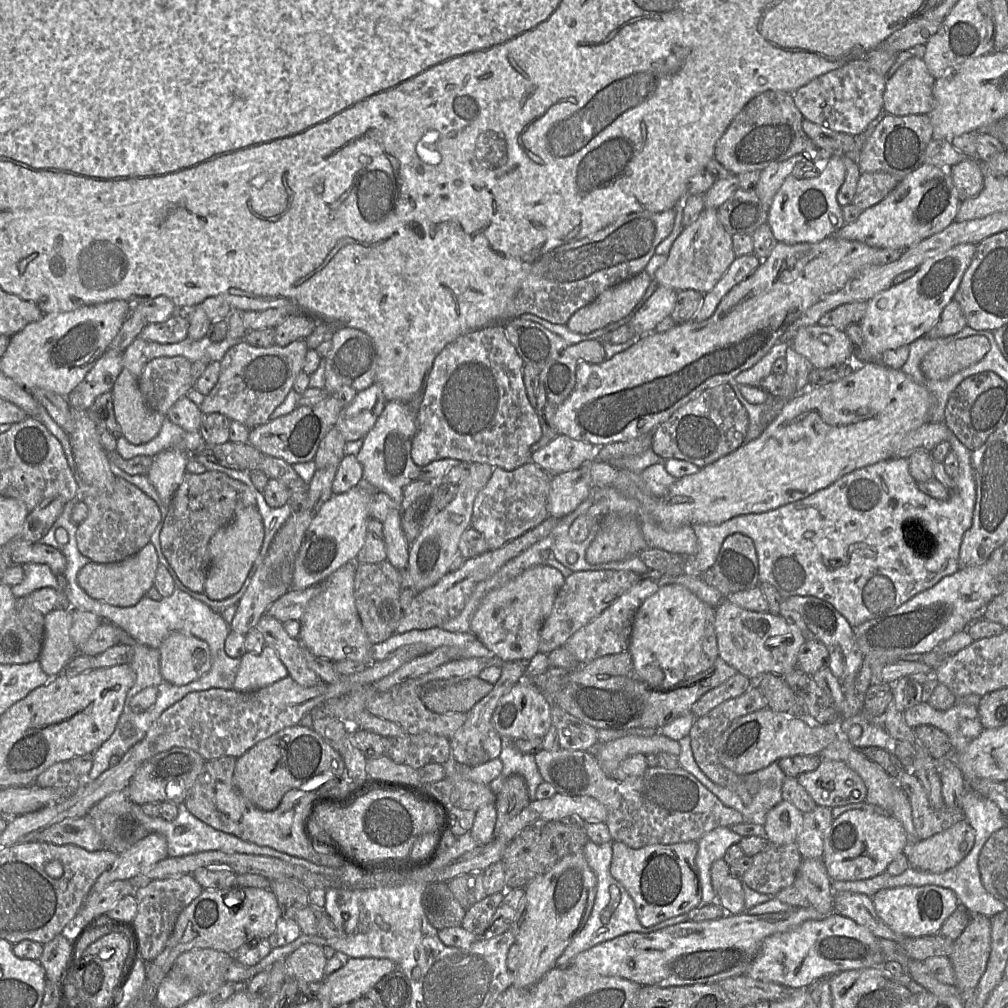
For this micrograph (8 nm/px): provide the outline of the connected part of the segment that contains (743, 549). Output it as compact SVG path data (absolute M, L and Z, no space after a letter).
M740 533L728 536L716 562L701 577L725 599L733 593L759 587L758 558L752 540Z

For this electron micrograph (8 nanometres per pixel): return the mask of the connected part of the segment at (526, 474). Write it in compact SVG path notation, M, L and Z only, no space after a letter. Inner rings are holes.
M531 461L514 470L493 467L489 481L478 493L474 501L471 521L471 526L484 536L491 550L503 547L508 542L520 537L549 517L547 504L551 478L552 476Z

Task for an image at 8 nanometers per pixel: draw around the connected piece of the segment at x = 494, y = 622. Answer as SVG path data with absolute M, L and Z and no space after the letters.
M539 565L527 569L483 597L471 619L470 632L504 662L528 662L539 652L541 628L564 583L564 576L556 568Z

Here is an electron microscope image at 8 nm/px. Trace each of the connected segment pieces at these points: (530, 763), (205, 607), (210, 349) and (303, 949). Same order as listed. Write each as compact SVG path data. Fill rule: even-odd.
M502 739L499 758L503 763L502 775L505 779L511 774L524 777L528 785L530 801L536 800L536 790L544 779L536 766L534 755L521 753L514 746L514 741Z
M195 456L196 460L201 463L207 471L218 471L227 474L229 477L239 480L246 484L256 500L256 506L262 516L264 526L264 539L260 549L259 555L256 558L251 570L249 571L247 578L245 579L241 589L234 595L223 600L212 600L208 598L205 592L188 591L188 593L175 589L169 596L162 598L159 602L150 599L147 595L141 598L141 600L131 607L116 607L105 602L100 602L91 598L83 588L78 584L77 575L79 571L92 561L81 554L77 547L76 533L79 524L76 524L72 520L72 510L76 503L81 500L81 495L76 499L67 502L61 515L56 522L50 528L48 533L38 541L41 544L52 546L58 549L66 558L66 568L62 575L66 580L65 590L61 589L58 584L57 576L53 574L51 569L46 564L26 563L23 564L24 578L21 583L11 587L12 593L16 599L29 596L34 591L41 588L53 588L60 593L60 605L68 605L63 607L64 609L78 609L81 611L89 611L96 614L102 620L111 622L116 626L126 631L137 643L133 645L134 656L130 665L136 673L136 680L133 686L129 689L124 702L123 711L118 719L117 731L122 733L122 727L125 723L131 723L134 732L136 733L136 743L139 742L145 736L151 724L170 706L177 701L181 700L185 695L194 691L203 691L211 688L232 689L233 683L240 666L240 658L233 658L225 652L225 640L230 632L229 624L222 618L222 612L228 607L238 604L246 592L248 586L251 583L252 577L257 571L258 567L262 564L270 544L286 522L286 520L292 515L292 509L289 504L285 504L278 508L270 507L262 492L258 491L253 485L250 478L250 471L237 470L233 468L226 468L214 462L207 460L203 456ZM58 528L64 528L68 532L69 540L66 544L60 544L56 538L55 533ZM179 631L189 633L201 640L204 640L208 645L211 652L211 667L209 671L203 674L200 678L192 681L186 685L177 686L166 681L160 672L160 653L159 646L164 639L171 633ZM146 687L156 687L157 699L154 704L149 706L146 710L140 713L133 713L130 709L130 702L133 697L140 691L145 690Z
M207 336L197 341L186 338L183 341L170 344L147 342L144 347L144 355L147 361L159 357L183 356L192 364L204 358L208 358L212 362L220 362L228 349L238 342L239 340L226 337L223 341L214 343Z
M304 944L286 957L286 978L306 983L322 982L326 964L327 958L322 946Z

